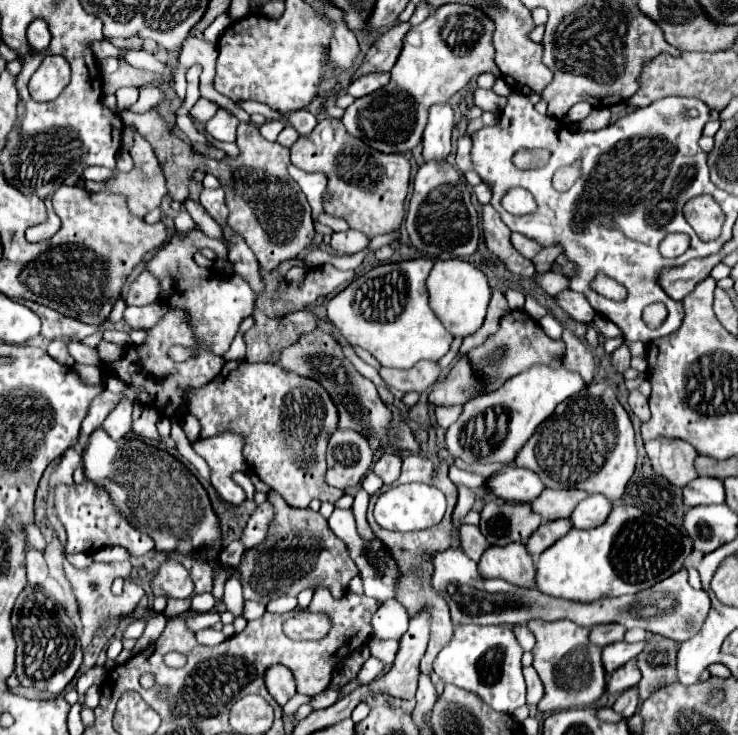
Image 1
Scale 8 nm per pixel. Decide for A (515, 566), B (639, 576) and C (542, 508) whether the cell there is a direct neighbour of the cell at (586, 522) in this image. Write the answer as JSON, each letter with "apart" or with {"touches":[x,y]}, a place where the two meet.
{"A":"apart","B":{"touches":[595,526]},"C":{"touches":[577,504]}}

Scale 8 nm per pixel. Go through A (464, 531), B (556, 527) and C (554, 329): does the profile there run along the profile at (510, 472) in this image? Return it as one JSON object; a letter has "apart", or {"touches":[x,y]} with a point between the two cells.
{"A":"apart","B":"apart","C":"apart"}

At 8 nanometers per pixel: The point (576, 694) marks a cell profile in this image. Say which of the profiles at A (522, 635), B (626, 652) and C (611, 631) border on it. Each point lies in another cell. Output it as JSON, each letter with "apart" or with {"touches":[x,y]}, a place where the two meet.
{"A":{"touches":[533,635]},"B":{"touches":[602,663]},"C":{"touches":[591,641]}}

